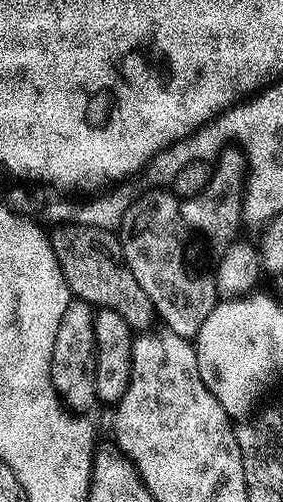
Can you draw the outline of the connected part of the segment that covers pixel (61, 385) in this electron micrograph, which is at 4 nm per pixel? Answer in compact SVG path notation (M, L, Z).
M71 300L64 319L60 319L60 331L56 331L56 343L52 347L50 378L62 404L74 415L90 415L100 405L96 395L96 359L94 358L94 314L86 301Z

